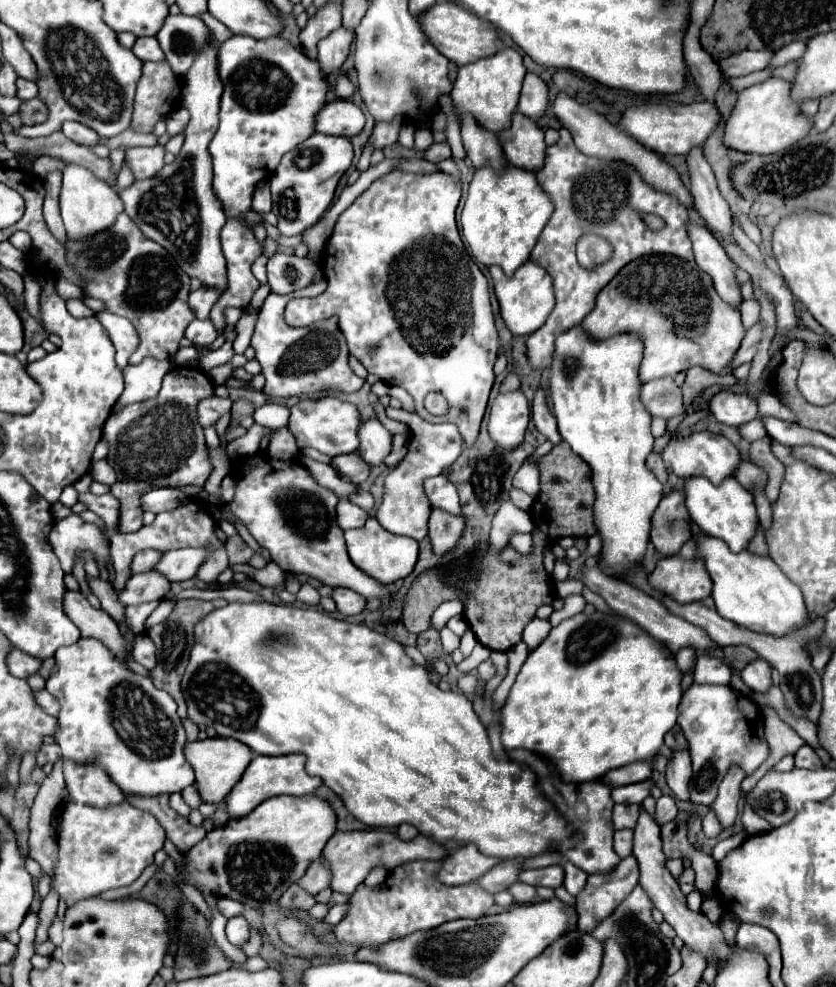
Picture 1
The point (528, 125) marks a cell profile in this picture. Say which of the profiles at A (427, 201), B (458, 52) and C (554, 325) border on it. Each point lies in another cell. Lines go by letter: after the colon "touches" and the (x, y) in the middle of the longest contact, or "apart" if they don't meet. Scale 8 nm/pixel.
A: apart
B: apart
C: touches (543, 160)

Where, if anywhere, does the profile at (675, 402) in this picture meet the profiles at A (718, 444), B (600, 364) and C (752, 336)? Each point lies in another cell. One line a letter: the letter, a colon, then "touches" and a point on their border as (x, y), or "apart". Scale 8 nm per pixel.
A: apart
B: touches (643, 403)
C: apart

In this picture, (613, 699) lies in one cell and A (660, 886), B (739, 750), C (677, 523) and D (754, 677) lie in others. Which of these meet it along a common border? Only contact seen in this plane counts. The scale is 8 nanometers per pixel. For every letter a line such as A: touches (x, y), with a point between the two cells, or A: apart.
A: apart
B: touches (679, 708)
C: apart
D: apart

